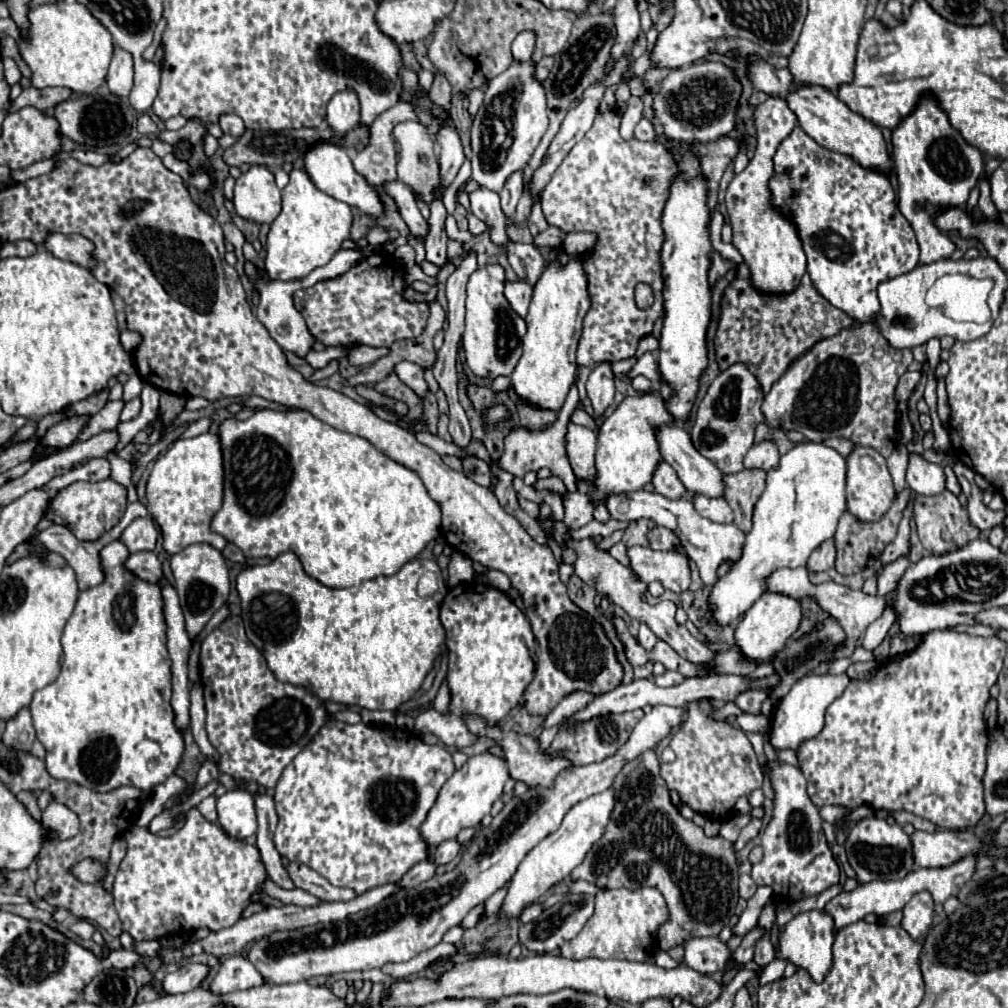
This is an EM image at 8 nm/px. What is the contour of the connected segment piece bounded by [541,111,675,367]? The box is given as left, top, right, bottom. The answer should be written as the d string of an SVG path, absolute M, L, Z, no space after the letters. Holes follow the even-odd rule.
M615 111L597 115L591 131L587 131L587 135L569 151L541 193L541 205L549 225L557 225L565 233L593 231L599 237L595 249L583 255L583 265L589 277L591 309L585 315L583 335L579 339L577 363L581 367L595 367L601 361L615 363L633 357L639 341L651 335L653 323L663 315L663 277L659 263L659 251L663 245L661 213L667 201L671 179L675 177L675 161L671 159L667 147L657 141L623 141L619 135L619 123L621 117L615 115ZM639 283L651 285L655 293L655 301L649 309L639 309L635 303L635 285Z

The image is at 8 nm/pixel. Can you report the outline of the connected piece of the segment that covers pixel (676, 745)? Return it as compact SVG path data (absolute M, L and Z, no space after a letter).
M713 699L689 703L687 721L677 729L669 743L677 759L673 763L661 763L661 777L671 791L679 793L681 803L711 821L725 823L735 817L737 799L761 789L765 777L747 735L727 719L713 719L713 713Z

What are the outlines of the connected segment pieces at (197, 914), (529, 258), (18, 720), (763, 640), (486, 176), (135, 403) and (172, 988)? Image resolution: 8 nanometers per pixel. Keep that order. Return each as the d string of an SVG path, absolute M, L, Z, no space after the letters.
M197 809L187 811L185 825L171 837L159 837L147 827L133 825L127 835L127 855L123 857L113 885L115 909L121 917L123 931L127 931L135 941L161 939L169 933L195 931L207 927L219 931L231 927L239 921L243 909L249 905L253 891L265 881L265 867L261 863L259 851L253 845L231 839L217 823L209 823L199 815Z
M507 243L507 257L509 265L515 269L517 277L535 285L539 275L543 273L543 257L535 249L535 245L525 243Z
M23 707L13 719L7 721L7 729L3 733L3 743L15 749L31 749L31 743L35 741L35 729L31 723L31 713L27 707Z
M771 591L763 593L737 625L735 637L737 637L737 645L741 653L755 661L767 661L799 629L801 617L803 617L803 611L801 611L799 599L793 599L783 593L771 593Z
M521 31L515 37L511 45L513 63L503 73L499 73L497 77L489 81L483 105L473 117L473 127L471 127L473 175L471 179L475 179L483 187L491 187L497 193L501 191L503 183L513 171L523 169L527 165L529 157L539 145L549 123L543 81L535 79L535 67L537 67L533 61L535 39L537 39L535 31Z
M139 397L127 401L125 407L123 407L123 411L121 411L121 421L131 421L131 419L135 419L135 417L139 415L139 409L141 409Z
M191 963L191 965L181 965L175 973L169 973L163 979L163 991L165 993L187 993L197 989L203 979L209 975L211 967L205 963Z

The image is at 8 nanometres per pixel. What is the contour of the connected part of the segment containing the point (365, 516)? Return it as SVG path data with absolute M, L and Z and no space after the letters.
M259 409L255 411L249 419L237 421L237 419L227 419L219 427L219 437L223 445L223 465L225 465L225 499L221 511L215 515L211 529L219 535L223 535L227 541L235 543L245 557L249 559L261 559L269 557L273 559L279 553L293 551L299 561L303 563L303 569L309 577L317 579L319 583L327 587L351 587L359 585L361 581L375 579L379 575L395 575L407 561L415 559L429 541L433 541L439 535L441 529L441 507L437 501L433 501L421 481L421 477L407 469L405 465L389 459L383 455L379 449L375 449L367 439L359 435L351 435L347 431L339 431L317 417L313 417L309 411L271 411L271 409Z

